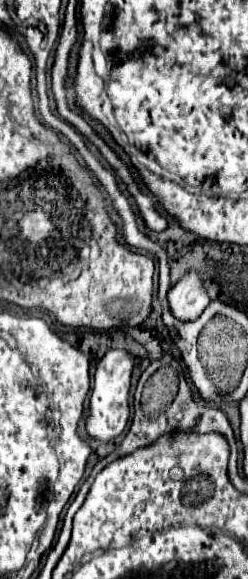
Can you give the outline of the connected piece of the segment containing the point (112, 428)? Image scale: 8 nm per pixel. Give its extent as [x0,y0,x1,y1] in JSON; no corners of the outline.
[85,350,133,442]

